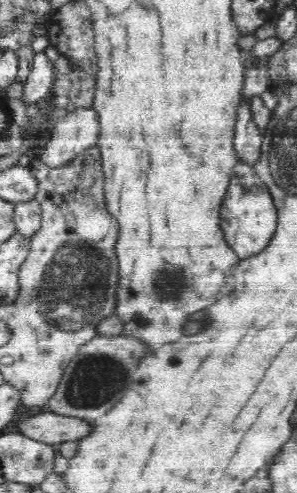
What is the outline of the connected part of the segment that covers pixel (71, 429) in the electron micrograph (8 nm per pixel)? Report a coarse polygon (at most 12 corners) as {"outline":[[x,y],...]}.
{"outline":[[39,413],[20,432],[53,446],[86,439],[85,419]]}

